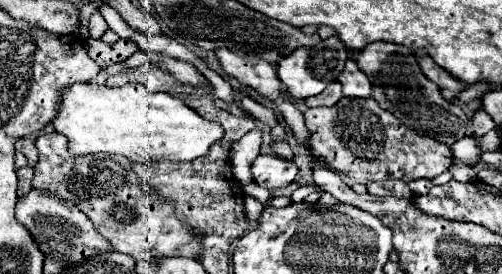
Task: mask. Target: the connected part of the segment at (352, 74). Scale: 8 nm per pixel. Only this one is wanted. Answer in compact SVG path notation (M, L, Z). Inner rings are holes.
M347 60L343 72L337 76L337 82L341 82L341 86L343 86L343 96L351 96L351 98L371 96L369 78L357 68L357 64L353 60Z

